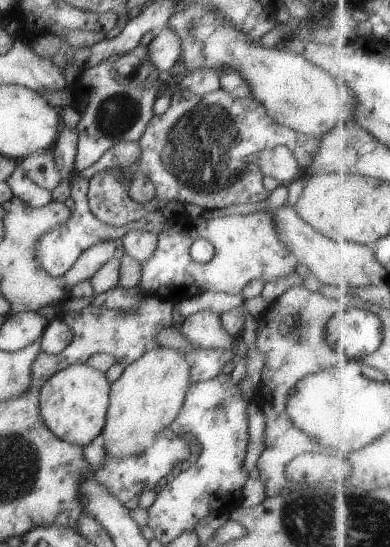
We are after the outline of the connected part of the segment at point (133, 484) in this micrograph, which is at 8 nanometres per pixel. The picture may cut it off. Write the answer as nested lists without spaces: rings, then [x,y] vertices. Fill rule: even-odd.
[[[171,427],[163,428],[157,432],[157,440],[151,444],[151,448],[139,456],[121,456],[113,458],[111,454],[105,457],[105,464],[94,472],[95,480],[103,484],[117,500],[121,500],[128,509],[133,510],[139,506],[139,496],[145,490],[156,490],[171,475],[175,464],[183,463],[189,459],[190,443],[185,438],[177,436]]]

